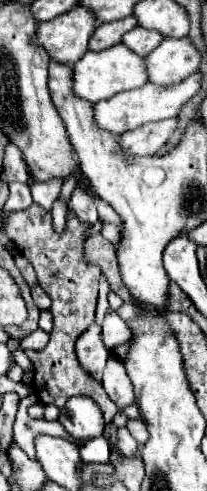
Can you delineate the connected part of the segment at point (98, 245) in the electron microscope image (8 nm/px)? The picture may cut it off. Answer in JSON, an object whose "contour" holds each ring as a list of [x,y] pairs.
{"contour":[[[96,234],[86,244],[86,258],[102,268],[104,276],[110,282],[112,292],[116,292],[124,302],[130,302],[130,304],[136,302],[134,296],[130,296],[126,284],[122,284],[122,278],[120,278],[120,272],[118,272],[118,258],[116,258],[114,244],[110,244],[102,234]]]}

